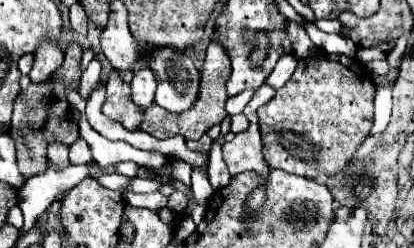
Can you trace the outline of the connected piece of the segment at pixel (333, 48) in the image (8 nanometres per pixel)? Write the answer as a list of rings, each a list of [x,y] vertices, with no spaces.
[[[304,21],[304,29],[306,29],[306,33],[308,33],[308,37],[312,39],[312,43],[316,45],[316,47],[320,47],[322,51],[326,51],[326,53],[340,53],[340,55],[350,55],[350,57],[354,57],[356,55],[356,45],[352,43],[352,41],[348,41],[348,39],[344,39],[344,37],[340,37],[338,33],[324,33],[324,31],[320,31],[314,23],[310,23],[310,21]]]

